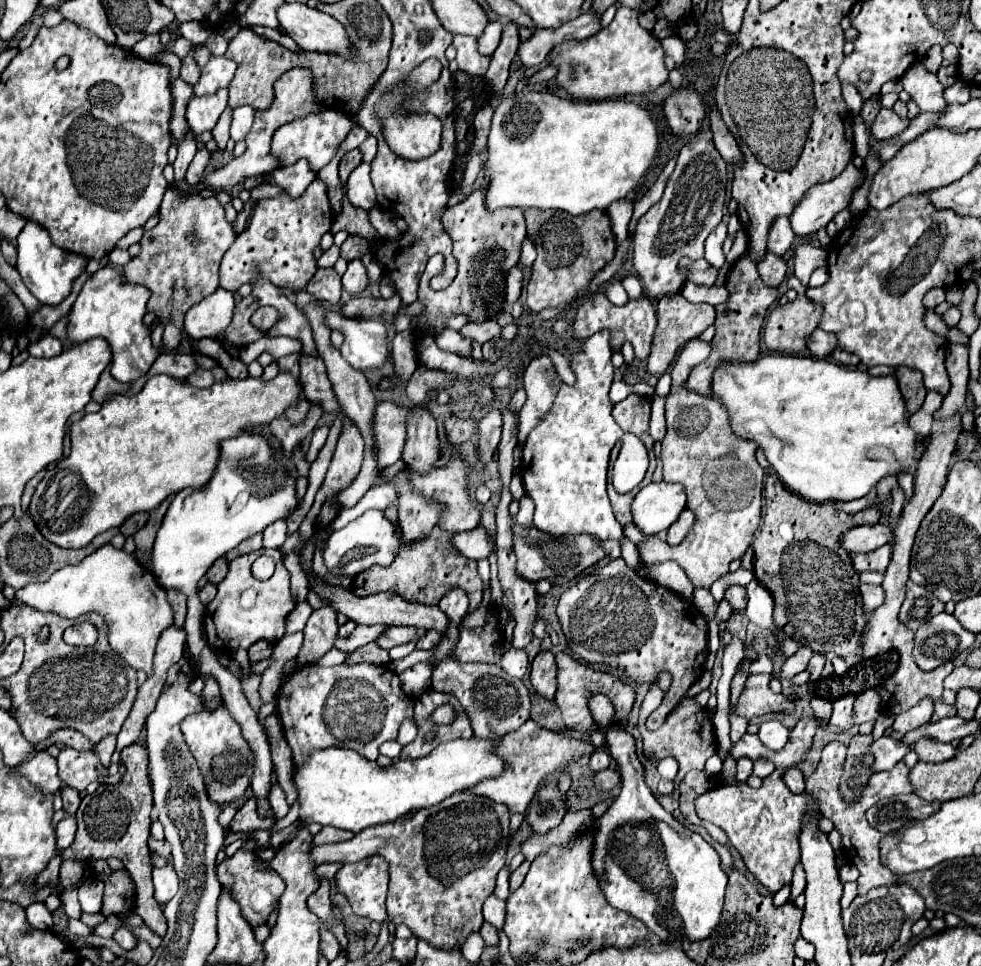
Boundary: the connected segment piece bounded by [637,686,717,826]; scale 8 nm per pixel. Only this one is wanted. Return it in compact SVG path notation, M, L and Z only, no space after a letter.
M653 686L653 688L647 692L647 696L645 696L643 704L641 704L639 724L637 724L637 726L639 726L639 732L641 732L641 736L643 736L644 755L646 757L655 757L656 764L658 761L668 756L673 756L677 760L679 769L677 778L675 779L675 792L673 792L671 796L661 796L661 794L659 794L657 798L659 798L661 806L663 806L667 812L671 812L681 824L691 826L691 824L681 816L681 812L679 812L679 786L681 780L683 780L683 776L689 771L693 769L698 771L704 770L705 762L709 756L717 750L715 732L713 732L713 722L711 722L711 712L709 712L707 708L701 708L695 698L685 698L683 702L679 702L679 704L673 708L673 712L667 716L665 724L663 724L659 730L651 732L651 730L645 728L645 718L647 718L659 704L661 704L661 690L659 690L657 686Z

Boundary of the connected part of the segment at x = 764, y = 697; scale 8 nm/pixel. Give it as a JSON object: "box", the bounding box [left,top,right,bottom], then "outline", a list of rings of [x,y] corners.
{"box":[737,674,793,720],"outline":[[[751,674],[745,682],[745,690],[739,698],[737,712],[751,720],[753,716],[763,716],[769,712],[791,712],[793,706],[783,694],[775,694],[769,688],[771,674]]]}

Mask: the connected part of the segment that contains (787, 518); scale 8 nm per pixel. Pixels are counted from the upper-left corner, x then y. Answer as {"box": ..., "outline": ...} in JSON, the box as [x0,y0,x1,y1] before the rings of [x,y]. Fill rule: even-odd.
{"box":[753,474,877,658],"outline":[[[775,474],[767,476],[763,498],[763,526],[753,542],[753,572],[775,600],[775,624],[797,642],[801,642],[803,636],[803,642],[813,652],[861,658],[861,638],[867,628],[867,614],[859,594],[859,572],[851,562],[851,554],[839,544],[839,540],[855,526],[877,522],[861,522],[861,516],[845,520],[849,514],[835,512],[833,502],[809,502],[787,490]]]}

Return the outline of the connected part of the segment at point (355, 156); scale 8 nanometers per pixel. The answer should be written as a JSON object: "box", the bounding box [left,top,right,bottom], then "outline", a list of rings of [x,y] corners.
{"box":[339,148,363,186],"outline":[[[359,148],[347,152],[347,154],[341,158],[341,162],[339,162],[339,176],[341,176],[343,186],[345,186],[345,182],[347,182],[347,176],[349,176],[361,162],[363,162],[363,152],[361,152]]]}

